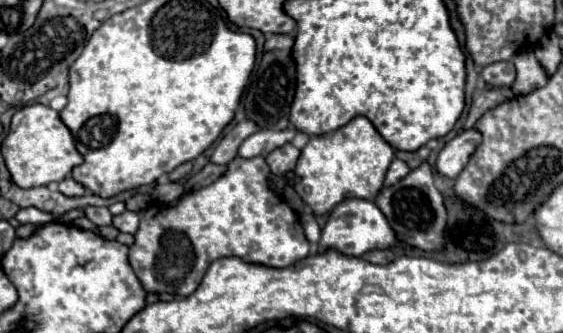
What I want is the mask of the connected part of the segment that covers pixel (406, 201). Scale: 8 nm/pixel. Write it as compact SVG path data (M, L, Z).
M422 163L418 171L412 169L408 177L404 177L396 185L380 189L374 203L388 219L398 241L418 247L422 251L434 251L434 249L440 249L440 245L444 245L444 225L446 225L444 199L434 187L434 175L428 163Z

